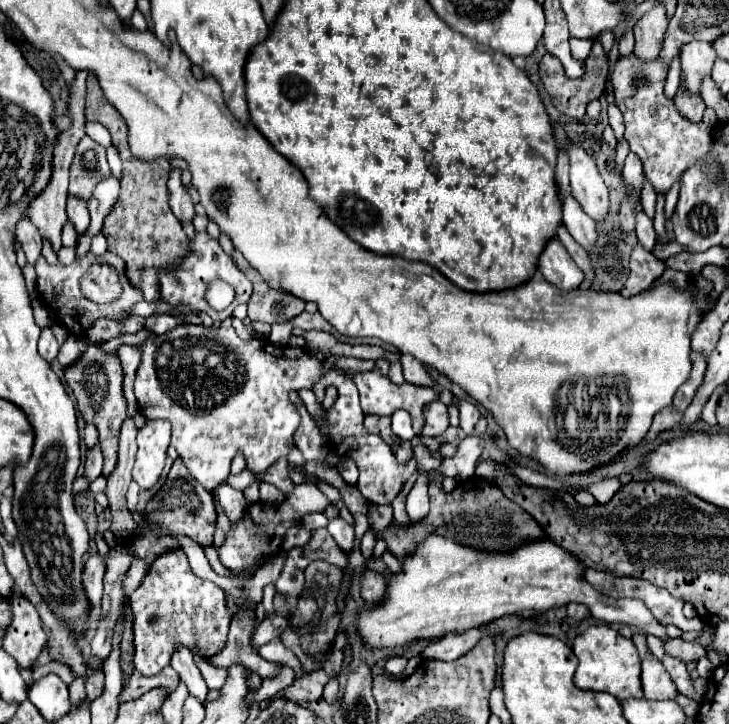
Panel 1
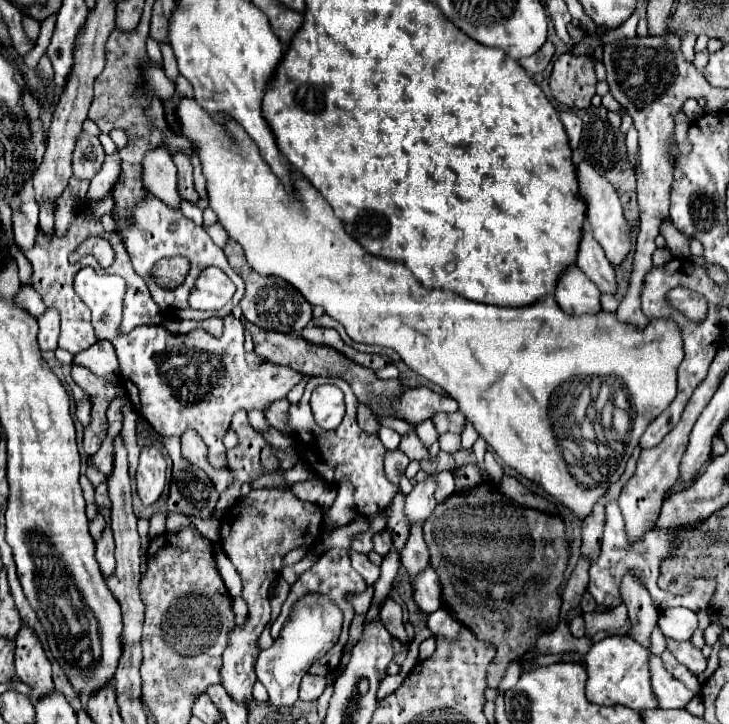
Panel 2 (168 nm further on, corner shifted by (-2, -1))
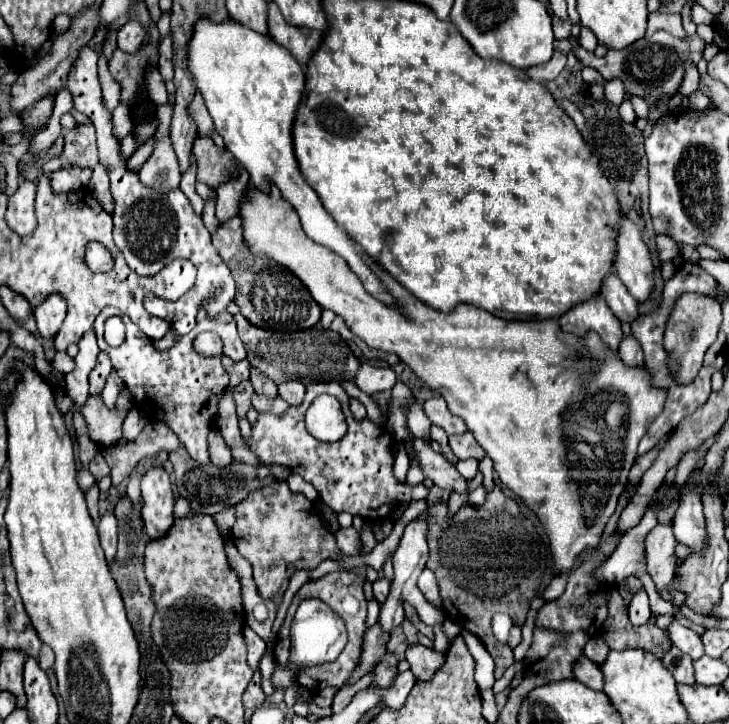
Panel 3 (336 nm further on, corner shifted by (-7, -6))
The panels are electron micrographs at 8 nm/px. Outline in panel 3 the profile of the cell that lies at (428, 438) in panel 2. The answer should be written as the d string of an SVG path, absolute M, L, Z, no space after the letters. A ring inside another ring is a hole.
M414 402L414 404L410 406L410 410L408 410L408 426L410 426L410 430L412 430L418 438L430 436L430 426L432 426L432 422L430 422L428 416L424 414L420 402Z

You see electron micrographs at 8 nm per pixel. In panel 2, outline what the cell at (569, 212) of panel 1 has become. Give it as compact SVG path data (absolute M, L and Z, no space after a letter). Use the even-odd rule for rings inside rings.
M591 231L583 233L581 249L579 249L579 257L577 257L577 267L599 287L601 293L615 295L615 291L617 291L615 269L607 261L601 245L593 239Z

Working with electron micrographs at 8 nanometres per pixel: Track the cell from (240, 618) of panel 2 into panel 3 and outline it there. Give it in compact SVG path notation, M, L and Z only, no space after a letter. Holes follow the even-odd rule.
M246 624L244 626L244 632L242 632L242 636L244 636L244 642L246 642L246 648L248 648L248 664L256 670L258 668L258 662L260 662L260 658L264 656L264 648L266 648L266 642Z

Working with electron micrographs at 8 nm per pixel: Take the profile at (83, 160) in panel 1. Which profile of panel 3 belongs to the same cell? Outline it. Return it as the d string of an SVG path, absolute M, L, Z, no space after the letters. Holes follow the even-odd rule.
M78 124L64 136L64 158L78 168L94 168L98 164L96 130L92 124Z

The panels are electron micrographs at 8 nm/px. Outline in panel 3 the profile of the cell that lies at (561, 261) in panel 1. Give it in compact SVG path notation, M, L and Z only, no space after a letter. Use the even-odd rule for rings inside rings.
M592 296L582 304L574 304L564 316L560 316L560 326L578 336L584 336L588 330L596 330L604 344L608 344L612 350L618 350L622 338L620 320L600 296Z

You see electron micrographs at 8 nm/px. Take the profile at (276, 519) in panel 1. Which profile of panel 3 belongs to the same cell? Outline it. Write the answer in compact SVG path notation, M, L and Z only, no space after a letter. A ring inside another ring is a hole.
M276 482L250 492L248 498L236 506L236 514L238 518L232 528L234 546L252 564L260 596L274 600L278 606L291 578L290 574L286 574L288 562L292 562L298 570L312 570L322 560L336 558L340 554L334 534L322 522L314 504L306 496L294 494L286 482Z

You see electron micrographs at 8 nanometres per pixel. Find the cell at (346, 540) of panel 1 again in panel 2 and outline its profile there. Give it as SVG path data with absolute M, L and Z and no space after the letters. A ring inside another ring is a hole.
M351 551L351 563L353 563L353 567L357 569L357 573L365 579L367 585L375 585L375 583L377 583L381 571L379 571L377 565L373 565L373 563L367 559L367 555L361 555L361 553Z

